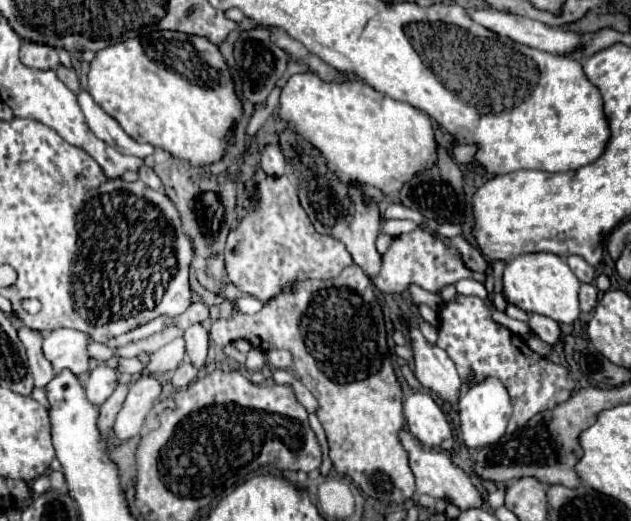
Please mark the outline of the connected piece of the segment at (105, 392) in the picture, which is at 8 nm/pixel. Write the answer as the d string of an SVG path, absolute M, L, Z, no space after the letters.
M100 363L88 375L88 381L86 381L88 399L100 407L114 393L116 385L118 385L118 371L110 365Z

